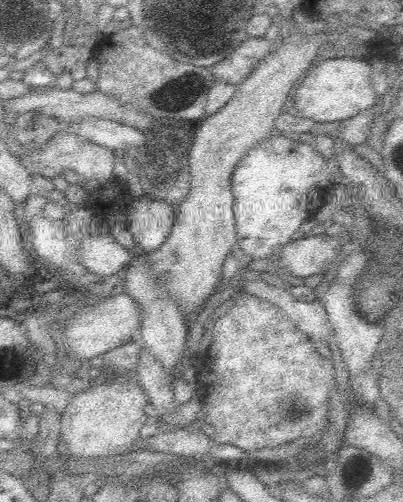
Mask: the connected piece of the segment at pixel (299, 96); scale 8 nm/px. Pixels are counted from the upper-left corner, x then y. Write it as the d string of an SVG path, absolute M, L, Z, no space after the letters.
M330 58L304 74L294 88L291 105L301 117L327 123L348 120L370 108L377 98L367 61L358 58Z

